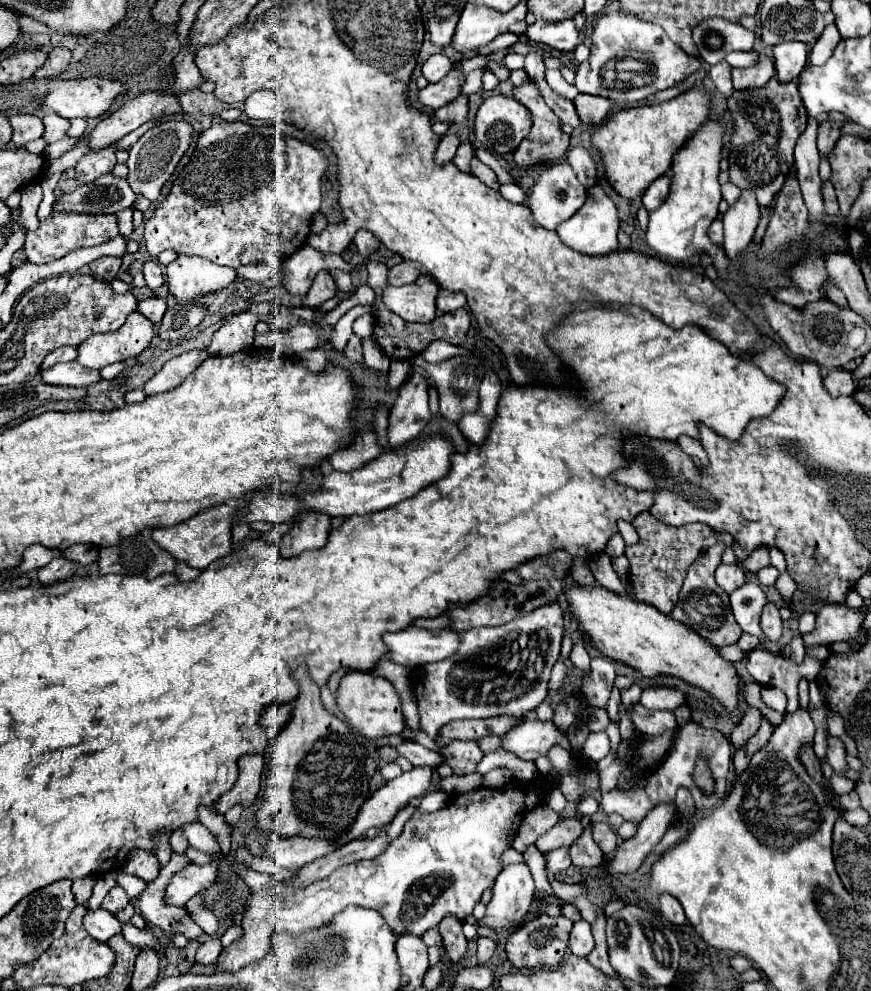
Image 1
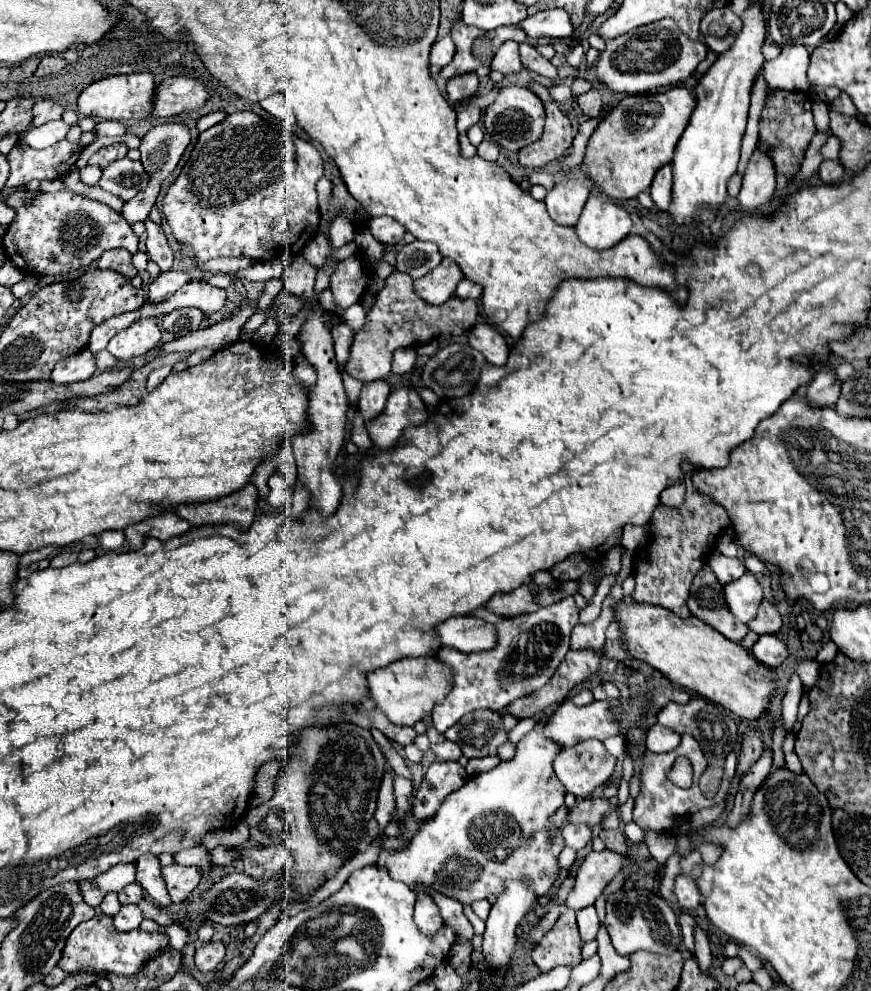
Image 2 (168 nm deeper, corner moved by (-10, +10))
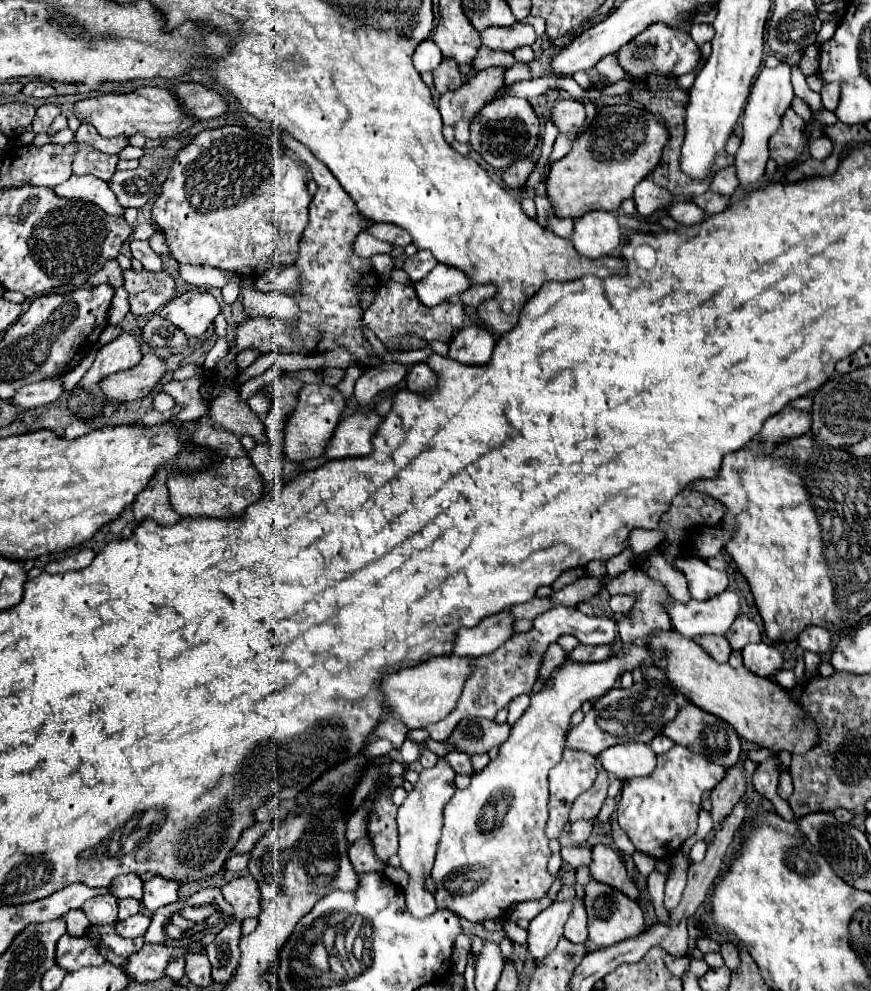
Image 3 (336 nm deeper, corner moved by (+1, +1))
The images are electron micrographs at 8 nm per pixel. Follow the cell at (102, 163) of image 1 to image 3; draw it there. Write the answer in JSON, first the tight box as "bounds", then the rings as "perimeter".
{"bounds":[73,145,119,181],"perimeter":[[[79,145],[73,161],[73,173],[75,175],[95,175],[103,181],[107,181],[115,173],[119,157],[101,153],[89,145]]]}

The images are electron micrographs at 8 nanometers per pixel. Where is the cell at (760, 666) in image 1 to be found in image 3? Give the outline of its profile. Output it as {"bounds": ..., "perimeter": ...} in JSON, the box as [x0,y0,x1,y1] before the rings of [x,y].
{"bounds":[741,641,783,677],"perimeter":[[[763,641],[747,645],[741,653],[743,653],[743,665],[759,677],[769,677],[777,673],[783,665],[781,653],[773,645],[767,645]]]}

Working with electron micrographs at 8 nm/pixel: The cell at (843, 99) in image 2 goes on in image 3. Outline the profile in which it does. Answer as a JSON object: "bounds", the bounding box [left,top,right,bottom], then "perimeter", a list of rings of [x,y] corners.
{"bounds":[821,83,839,111],"perimeter":[[[835,83],[823,85],[821,97],[823,97],[823,107],[827,111],[835,111],[837,109],[837,103],[839,103],[839,87]]]}

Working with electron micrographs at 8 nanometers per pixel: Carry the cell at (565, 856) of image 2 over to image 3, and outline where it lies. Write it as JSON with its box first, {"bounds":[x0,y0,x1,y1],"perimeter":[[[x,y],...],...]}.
{"bounds":[561,847,592,868],"perimeter":[[[562,847],[561,856],[564,861],[574,868],[591,863],[592,852],[584,847]]]}

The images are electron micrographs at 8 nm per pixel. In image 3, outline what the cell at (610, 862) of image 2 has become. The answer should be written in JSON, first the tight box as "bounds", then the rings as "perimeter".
{"bounds":[527,899,573,961],"perimeter":[[[573,899],[557,901],[551,907],[547,907],[545,911],[541,911],[529,923],[527,947],[535,961],[543,959],[547,955],[547,951],[553,951],[559,937],[563,935],[563,925],[569,919],[571,909],[573,909]]]}

